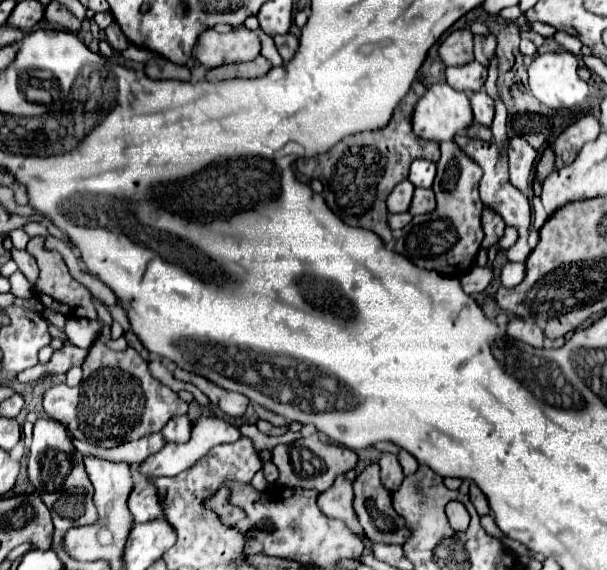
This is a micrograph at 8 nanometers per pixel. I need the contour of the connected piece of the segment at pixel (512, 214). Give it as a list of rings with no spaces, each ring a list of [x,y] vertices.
[[[457,133],[455,137],[455,143],[461,147],[461,151],[465,155],[469,155],[481,169],[483,169],[483,177],[481,177],[481,201],[487,209],[493,209],[497,215],[503,217],[503,221],[507,225],[515,225],[519,229],[519,239],[513,247],[509,247],[507,251],[507,257],[511,261],[519,261],[519,263],[525,263],[531,249],[527,245],[527,233],[529,233],[529,223],[531,223],[531,205],[529,205],[529,199],[509,183],[509,169],[507,169],[507,157],[501,157],[499,151],[497,151],[497,145],[493,141],[485,143],[485,141],[473,141],[471,137],[467,137],[467,133]]]

